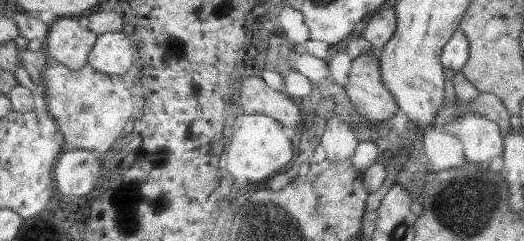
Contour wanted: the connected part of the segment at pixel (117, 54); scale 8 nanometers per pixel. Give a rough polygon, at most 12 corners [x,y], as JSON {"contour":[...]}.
{"contour":[[125,33],[99,35],[88,64],[123,75],[131,67]]}

